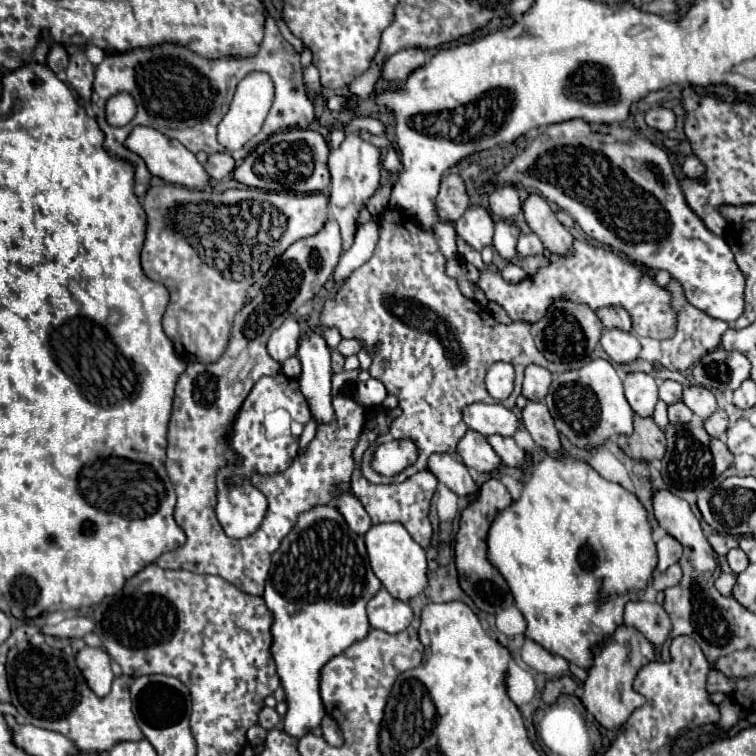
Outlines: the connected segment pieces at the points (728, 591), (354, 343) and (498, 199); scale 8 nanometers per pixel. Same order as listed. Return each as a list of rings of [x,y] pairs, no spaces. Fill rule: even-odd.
[[[722,572],[714,585],[722,595],[731,596],[735,583],[736,577],[733,574]]]
[[[342,340],[342,342],[338,344],[338,350],[340,350],[340,354],[344,354],[344,356],[358,354],[362,348],[364,348],[364,344],[360,344],[360,340]]]
[[[512,186],[496,188],[488,196],[488,202],[490,202],[492,214],[496,214],[502,220],[512,220],[522,210],[522,202],[518,198],[518,192]]]

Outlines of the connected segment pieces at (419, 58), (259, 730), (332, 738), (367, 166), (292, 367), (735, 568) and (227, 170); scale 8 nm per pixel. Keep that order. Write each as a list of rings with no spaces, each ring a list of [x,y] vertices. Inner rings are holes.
[[[406,48],[406,50],[400,50],[396,54],[392,54],[386,64],[384,64],[384,76],[388,80],[406,80],[406,76],[422,66],[428,58],[428,52],[424,48]]]
[[[255,724],[247,731],[247,739],[252,747],[258,746],[264,742],[267,735],[267,731],[259,724]]]
[[[326,714],[324,720],[322,720],[322,734],[324,734],[324,740],[332,746],[340,746],[343,744],[343,736],[340,730],[340,726]]]
[[[354,118],[346,126],[346,138],[340,148],[330,152],[328,168],[332,176],[330,188],[330,216],[340,224],[342,230],[342,250],[346,252],[354,244],[354,236],[358,230],[358,214],[368,204],[372,194],[380,188],[380,148],[364,142],[360,138],[360,130],[370,130],[372,134],[384,134],[384,124],[374,118]]]
[[[296,356],[288,358],[288,360],[282,364],[282,372],[284,372],[288,378],[298,378],[300,372],[302,372],[302,364],[300,364],[300,360],[298,360]],[[292,362],[294,362],[294,364],[292,364]]]
[[[740,548],[730,550],[730,552],[726,554],[726,558],[728,558],[728,564],[730,564],[730,568],[732,568],[732,572],[734,572],[734,574],[744,572],[744,568],[750,564],[750,562],[748,562],[748,558],[746,558],[746,554],[744,554]]]
[[[212,154],[208,158],[208,162],[204,164],[206,172],[214,178],[214,180],[222,180],[224,176],[234,172],[234,158],[230,154]]]

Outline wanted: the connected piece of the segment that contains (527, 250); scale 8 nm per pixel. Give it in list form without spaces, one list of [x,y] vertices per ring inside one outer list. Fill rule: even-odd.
[[[530,232],[530,234],[522,234],[518,238],[516,250],[518,250],[518,256],[520,258],[526,258],[526,256],[538,256],[538,254],[542,254],[544,252],[544,246],[542,246],[540,238]]]

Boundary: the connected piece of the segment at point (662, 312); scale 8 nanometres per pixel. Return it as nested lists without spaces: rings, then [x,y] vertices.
[[[576,240],[572,258],[556,258],[548,266],[540,268],[536,276],[526,276],[518,284],[508,284],[498,270],[490,266],[490,270],[480,272],[478,288],[484,290],[490,302],[500,304],[512,320],[522,320],[528,324],[542,320],[544,312],[548,312],[548,304],[554,304],[556,300],[572,300],[574,304],[588,304],[594,312],[604,306],[626,308],[638,336],[664,340],[676,332],[676,316],[672,308],[668,308],[670,294],[656,286],[654,280],[638,266],[622,260],[609,247],[594,242]]]

